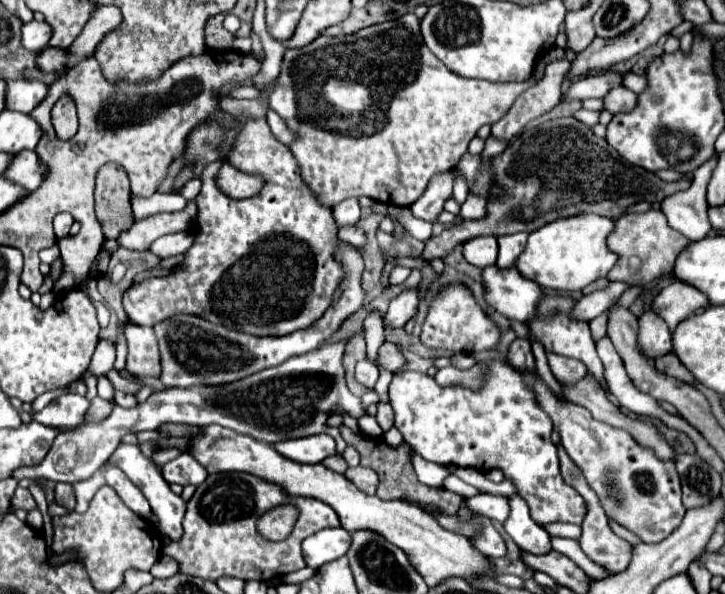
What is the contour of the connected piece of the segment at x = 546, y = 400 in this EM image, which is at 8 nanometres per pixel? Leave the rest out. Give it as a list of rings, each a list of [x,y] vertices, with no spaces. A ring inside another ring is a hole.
[[[532,373],[522,375],[524,381],[534,389],[542,409],[552,417],[554,429],[558,429],[562,437],[562,447],[580,467],[588,485],[598,495],[608,519],[632,531],[644,543],[658,543],[680,527],[686,509],[682,505],[680,477],[674,461],[660,461],[652,449],[636,443],[628,431],[596,421],[588,409],[562,403],[540,377]]]

